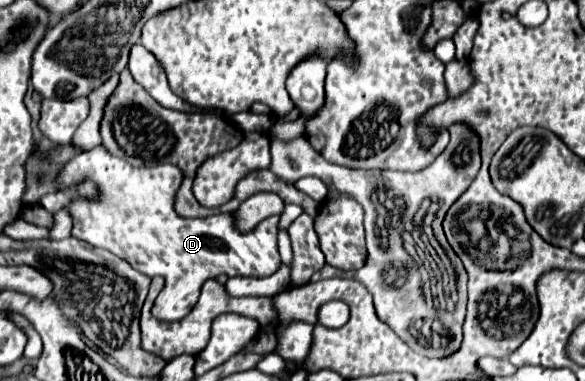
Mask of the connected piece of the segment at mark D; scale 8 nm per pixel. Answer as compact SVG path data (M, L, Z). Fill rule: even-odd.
M98 146L96 150L82 152L68 162L68 166L64 168L64 172L60 176L60 190L68 188L80 180L86 180L86 178L94 180L100 186L100 198L98 198L98 202L78 198L76 202L72 202L68 206L68 210L74 216L72 236L88 242L92 246L110 250L112 254L124 258L126 262L132 262L132 266L146 276L160 274L164 278L164 288L158 294L154 308L152 308L152 314L158 320L174 322L174 320L184 318L196 304L198 290L202 288L202 284L208 278L216 278L218 274L226 274L230 278L232 276L262 278L262 276L272 276L280 268L280 254L278 254L278 246L276 246L280 216L270 216L270 218L262 220L254 228L252 234L240 234L234 228L230 214L218 214L218 216L210 216L210 218L180 218L174 212L174 198L182 184L182 172L180 172L180 168L176 168L172 164L160 164L160 166L152 166L152 168L134 168L128 162L108 154L104 150L104 146Z

